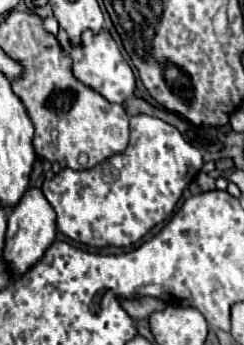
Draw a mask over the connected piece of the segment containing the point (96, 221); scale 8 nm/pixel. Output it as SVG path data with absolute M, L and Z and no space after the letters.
M132 115L130 141L122 153L112 155L92 169L62 169L62 173L58 173L52 181L44 181L42 193L52 205L56 213L56 227L64 237L88 247L130 247L138 243L154 225L166 221L172 215L184 189L190 185L190 177L198 173L202 165L202 153L190 145L174 125L150 115Z

